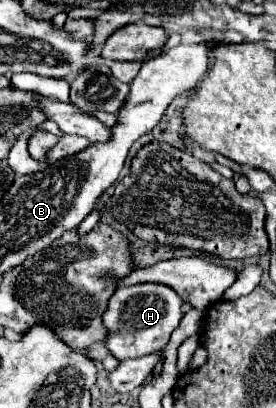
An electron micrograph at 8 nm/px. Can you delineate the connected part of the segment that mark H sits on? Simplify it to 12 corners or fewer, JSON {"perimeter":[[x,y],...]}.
{"perimeter":[[165,284],[115,290],[103,314],[117,360],[161,352],[183,318]]}

